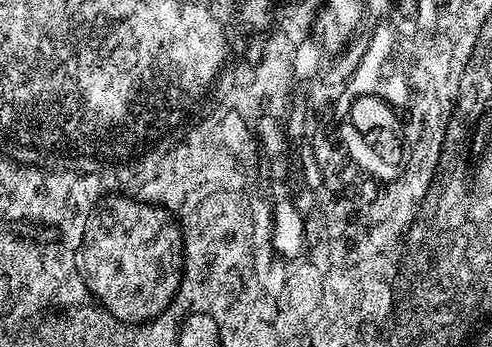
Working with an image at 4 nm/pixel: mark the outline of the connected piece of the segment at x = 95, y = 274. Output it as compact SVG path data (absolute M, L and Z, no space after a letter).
M97 208L97 216L93 216L93 224L89 224L89 240L85 240L85 272L89 272L89 284L93 284L93 292L117 312L117 316L125 316L125 320L134 320L141 324L145 316L153 316L169 296L173 296L173 288L177 288L177 268L181 268L181 240L177 240L177 228L173 228L173 220L165 216L165 212L157 212L157 208Z

